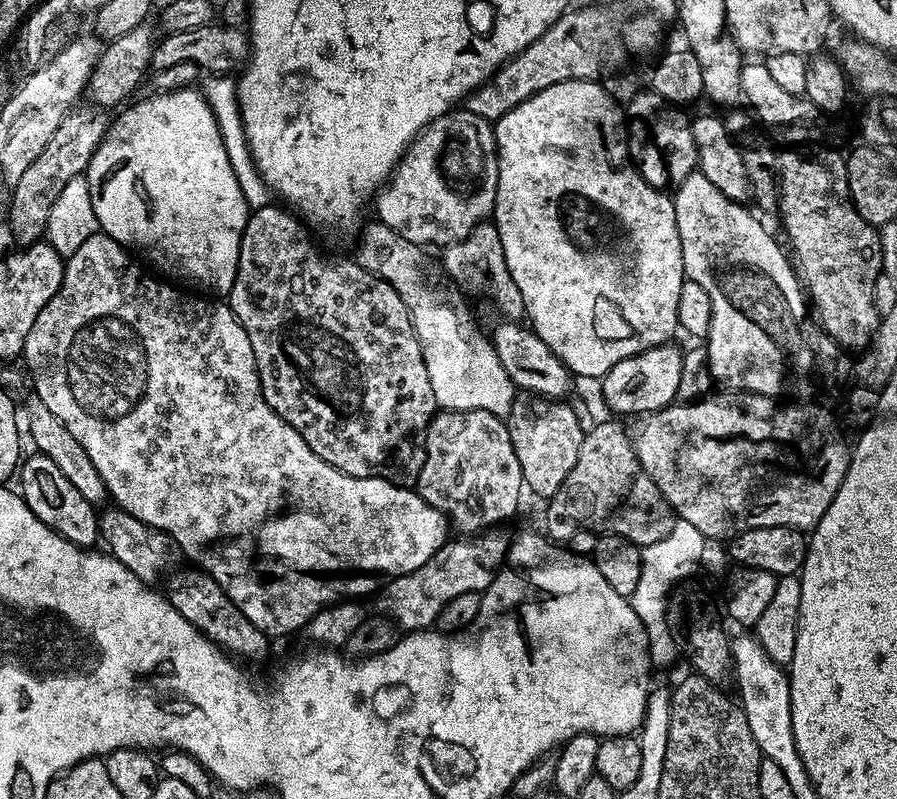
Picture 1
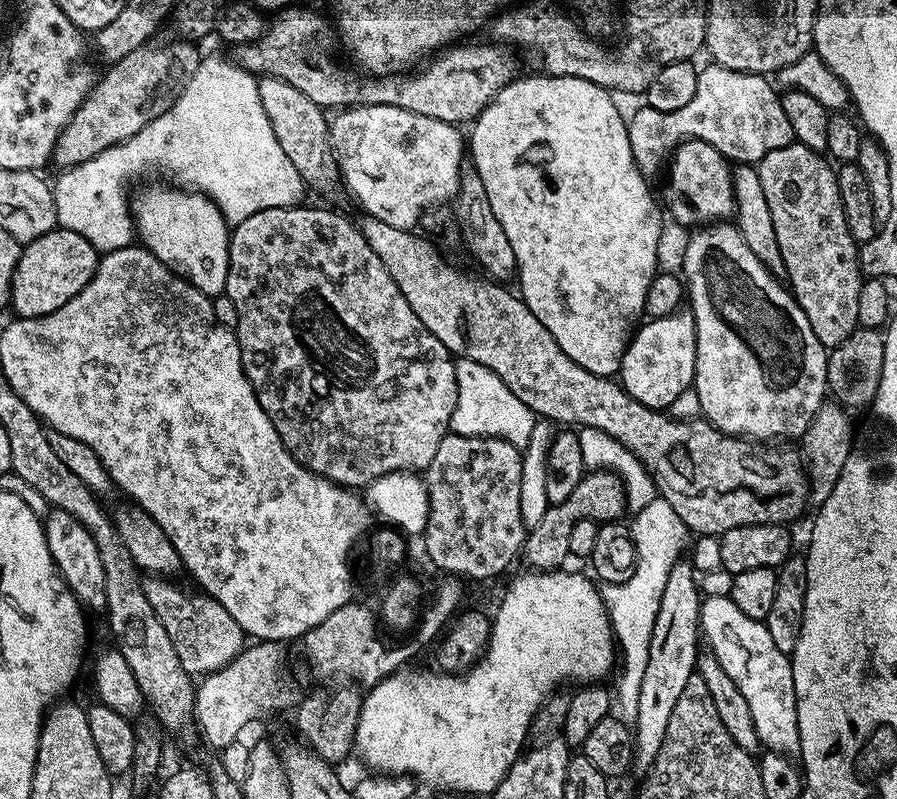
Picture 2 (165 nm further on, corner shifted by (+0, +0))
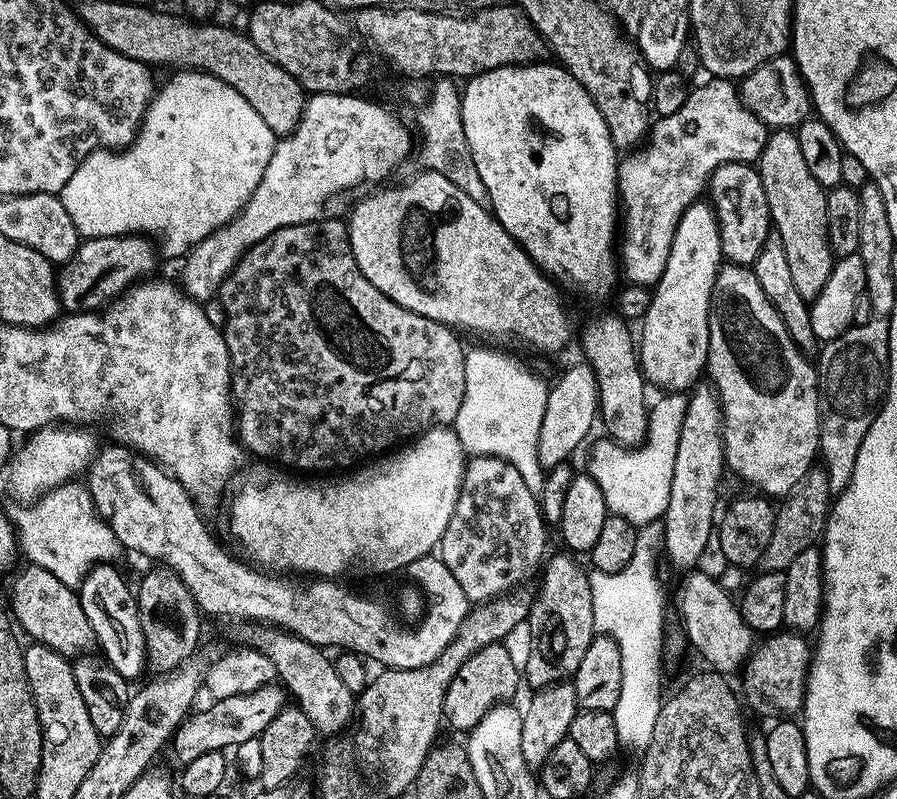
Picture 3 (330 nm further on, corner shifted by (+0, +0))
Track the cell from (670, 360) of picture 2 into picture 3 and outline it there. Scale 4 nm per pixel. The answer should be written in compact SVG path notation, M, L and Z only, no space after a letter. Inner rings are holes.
M708 202L691 204L674 230L674 246L670 246L666 270L662 270L662 278L652 288L652 301L639 325L640 332L638 328L640 370L649 385L657 384L665 393L684 392L705 375L710 346L710 298L721 267L716 209Z

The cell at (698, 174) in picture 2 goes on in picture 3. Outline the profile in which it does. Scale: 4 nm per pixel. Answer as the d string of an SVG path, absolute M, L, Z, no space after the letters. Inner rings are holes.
M723 164L712 172L706 192L712 195L710 200L716 209L721 257L730 264L755 265L762 246L766 246L766 238L774 231L759 171L751 164Z

